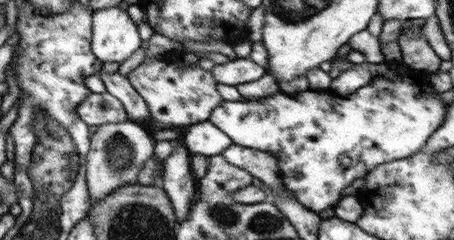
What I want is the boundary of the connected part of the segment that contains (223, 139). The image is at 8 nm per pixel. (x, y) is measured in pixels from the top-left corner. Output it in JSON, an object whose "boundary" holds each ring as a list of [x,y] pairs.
{"boundary":[[[210,121],[190,125],[181,138],[192,155],[202,154],[208,157],[221,154],[233,144],[231,137],[224,134]]]}

